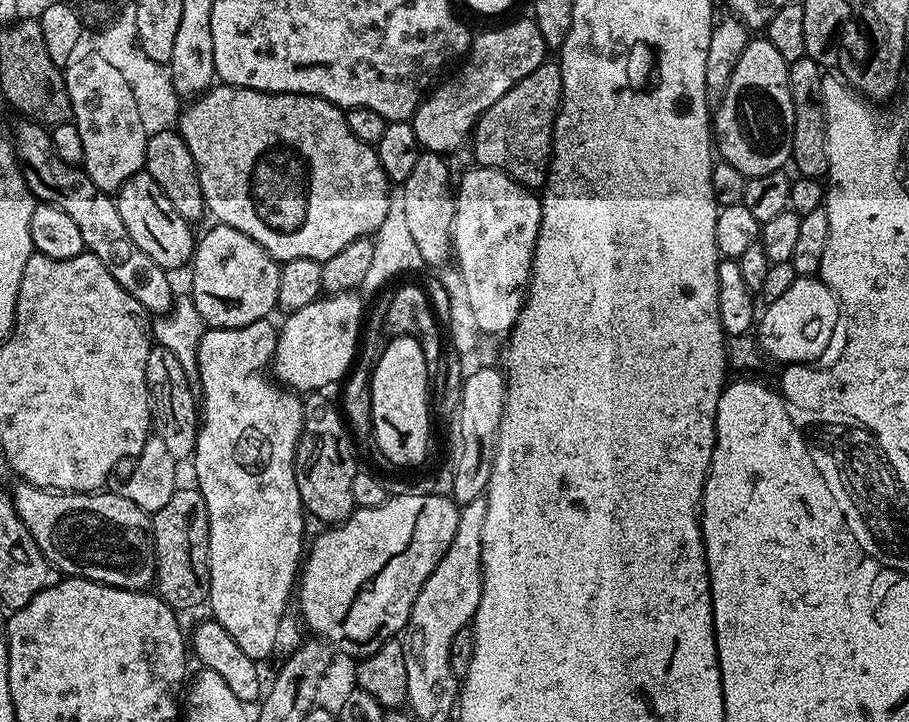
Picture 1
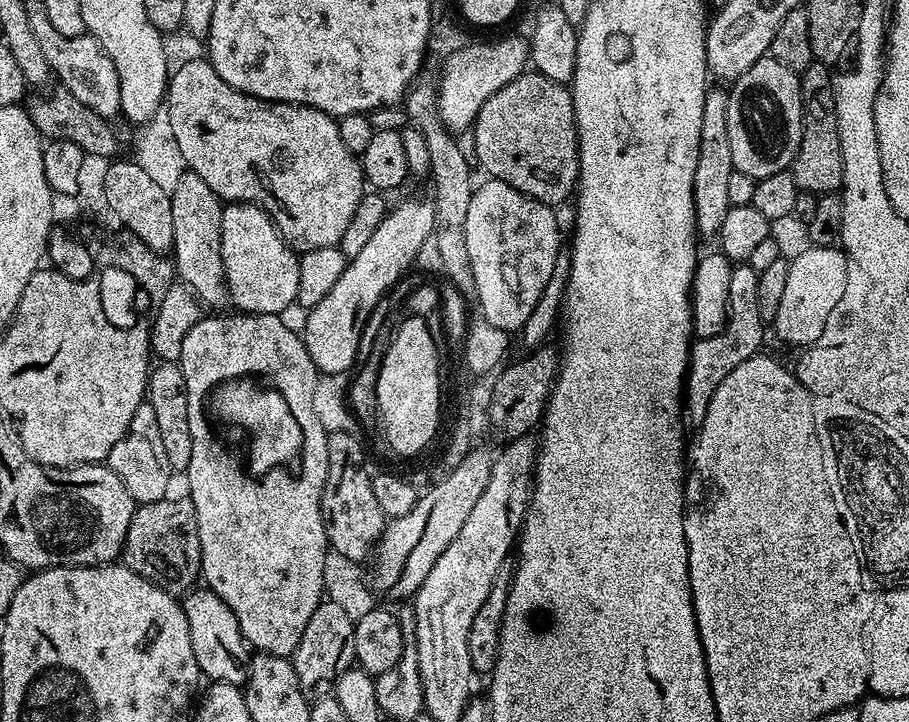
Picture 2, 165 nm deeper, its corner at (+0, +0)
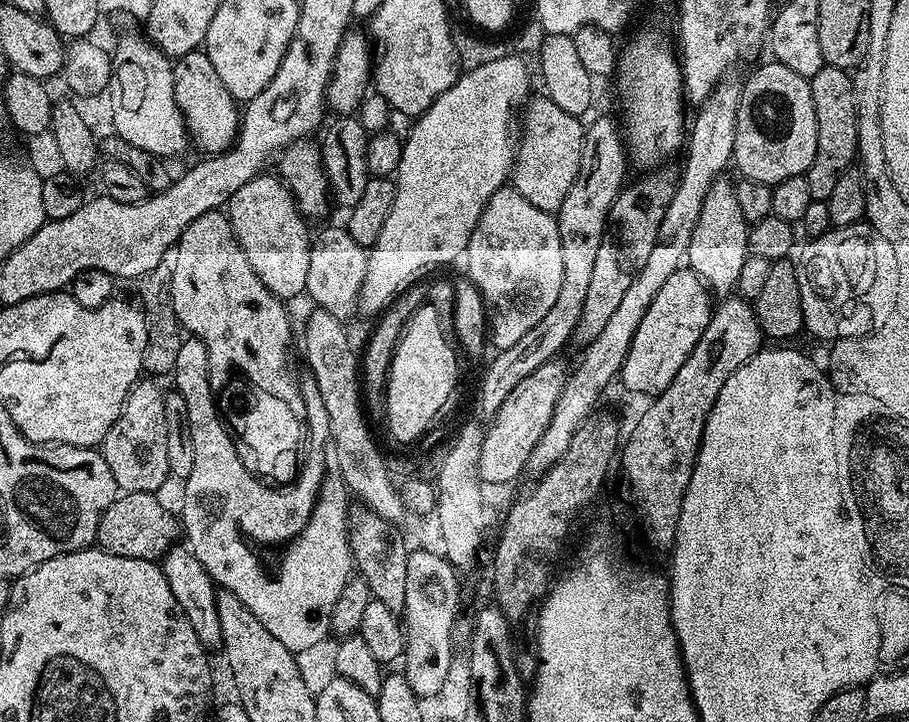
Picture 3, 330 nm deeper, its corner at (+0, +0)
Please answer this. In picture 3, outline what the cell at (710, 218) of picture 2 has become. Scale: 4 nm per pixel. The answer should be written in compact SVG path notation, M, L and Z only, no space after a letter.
M718 178L702 202L702 214L698 214L698 226L694 226L694 238L690 238L687 267L700 275L717 297L723 298L735 289L738 274L742 274L742 262L746 262L748 251L748 229L746 218L738 206L736 189L730 179Z

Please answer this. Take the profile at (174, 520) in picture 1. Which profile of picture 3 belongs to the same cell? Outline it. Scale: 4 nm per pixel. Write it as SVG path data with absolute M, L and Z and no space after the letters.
M126 492L117 495L116 501L102 514L96 531L96 544L110 554L118 554L126 558L138 558L139 560L159 561L169 548L173 547L177 532L178 520L175 515L167 513L159 505L158 498L151 492Z

